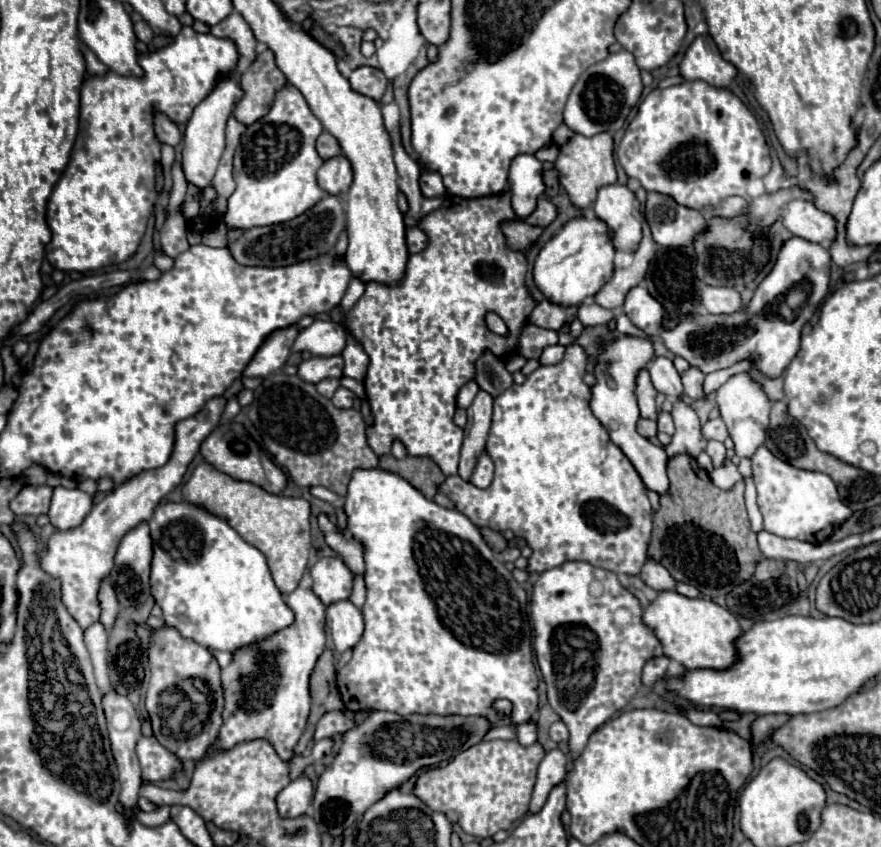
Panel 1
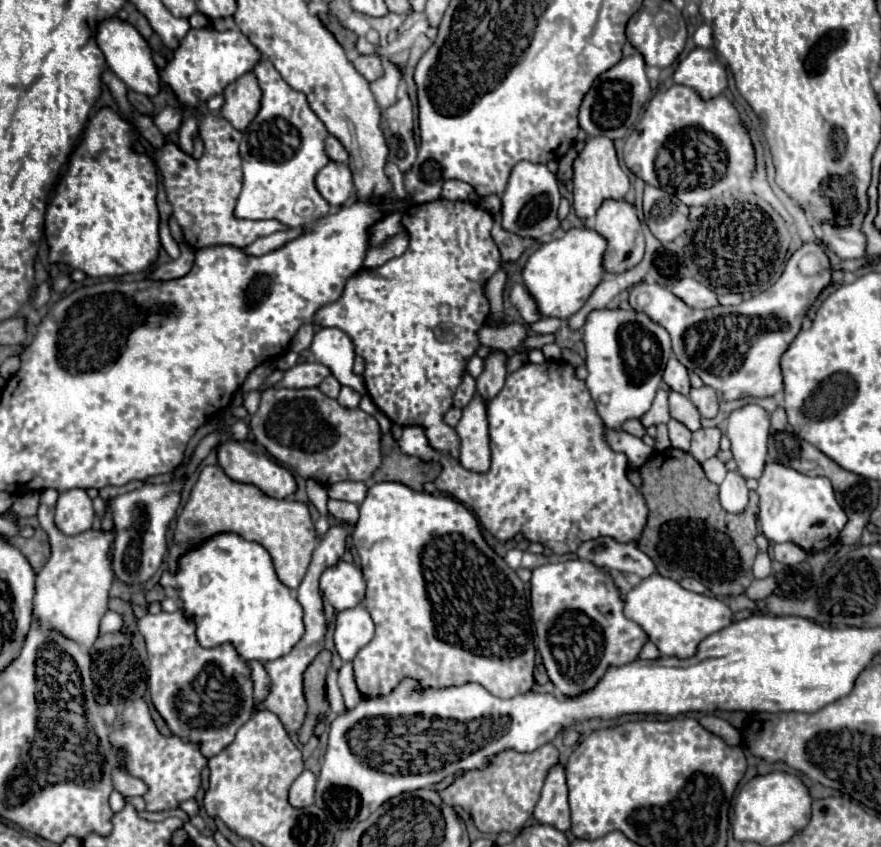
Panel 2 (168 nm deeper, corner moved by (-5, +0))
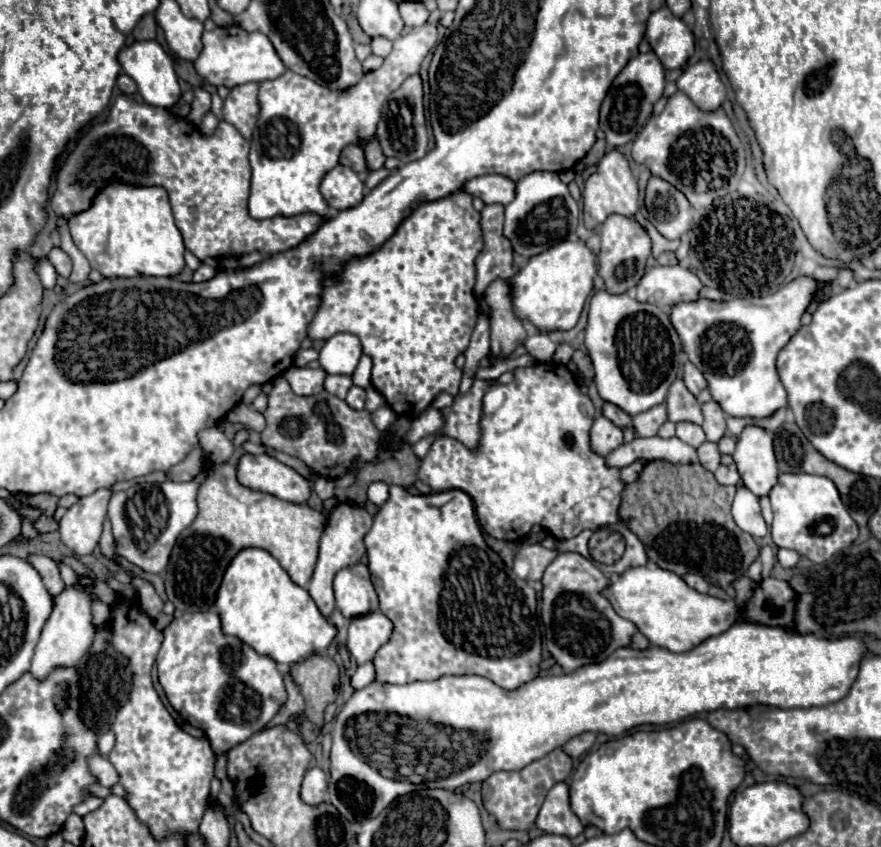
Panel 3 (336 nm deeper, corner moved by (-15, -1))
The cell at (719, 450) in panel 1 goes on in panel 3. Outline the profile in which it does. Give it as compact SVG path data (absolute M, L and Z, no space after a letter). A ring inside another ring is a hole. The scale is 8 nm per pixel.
M742 483L736 487L736 497L732 503L732 517L736 525L742 531L750 533L752 537L764 537L768 533L762 511L760 511L760 499Z

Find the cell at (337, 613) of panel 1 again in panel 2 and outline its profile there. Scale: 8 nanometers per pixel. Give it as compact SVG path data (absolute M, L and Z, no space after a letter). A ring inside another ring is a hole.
M362 604L336 614L334 644L336 652L344 662L352 660L356 652L364 648L372 638L374 638L374 622Z

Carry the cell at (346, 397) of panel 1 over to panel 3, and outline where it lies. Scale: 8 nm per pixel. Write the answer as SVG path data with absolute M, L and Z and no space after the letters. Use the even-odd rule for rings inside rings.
M350 387L348 391L348 397L346 397L346 403L352 407L352 409L364 409L364 399L366 399L366 391L362 387Z

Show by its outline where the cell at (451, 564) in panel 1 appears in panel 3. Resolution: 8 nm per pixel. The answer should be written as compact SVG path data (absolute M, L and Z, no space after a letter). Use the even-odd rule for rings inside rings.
M392 485L390 487L390 497L388 501L378 509L374 517L372 529L366 533L364 543L366 543L366 555L368 555L368 569L372 573L372 583L376 587L376 593L380 597L380 611L394 623L392 637L386 645L382 645L374 657L374 667L376 667L376 681L380 683L412 683L418 681L418 673L456 673L456 675L482 675L500 685L502 689L518 689L520 685L532 681L532 677L538 677L538 667L542 659L542 639L540 639L540 625L536 617L536 591L528 585L528 581L516 577L516 573L506 567L506 563L500 559L496 551L492 551L486 541L484 533L476 521L474 513L474 503L472 499L458 489L450 491L450 499L442 503L440 507L434 505L434 495L412 495L404 487Z

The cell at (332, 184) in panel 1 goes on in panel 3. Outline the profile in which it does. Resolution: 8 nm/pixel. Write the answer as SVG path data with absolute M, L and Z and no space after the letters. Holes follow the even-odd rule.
M336 165L322 179L320 191L332 209L342 211L356 207L364 199L364 181L346 165Z

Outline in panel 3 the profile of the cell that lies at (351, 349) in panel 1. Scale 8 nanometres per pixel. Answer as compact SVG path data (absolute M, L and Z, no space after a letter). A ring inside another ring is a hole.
M362 355L360 357L360 363L358 363L358 367L356 367L356 371L352 373L352 381L354 381L354 385L358 385L358 387L370 387L372 383L370 383L370 371L372 371L372 359L368 357L368 355Z

